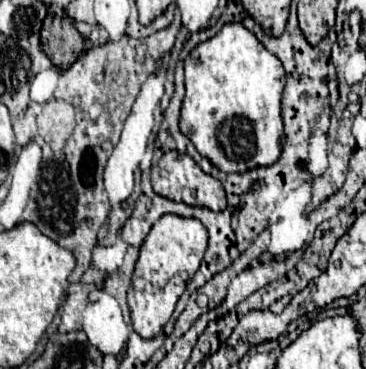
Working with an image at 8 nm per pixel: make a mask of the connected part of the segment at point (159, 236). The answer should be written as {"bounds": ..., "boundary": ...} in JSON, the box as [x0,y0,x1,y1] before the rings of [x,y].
{"bounds":[128,213,208,337],"boundary":[[[174,213],[162,215],[146,235],[140,257],[136,261],[132,285],[128,289],[128,307],[134,331],[144,337],[156,337],[166,321],[170,319],[176,301],[186,289],[186,283],[198,271],[200,261],[208,247],[208,231],[206,227],[194,217],[180,217]]]}

